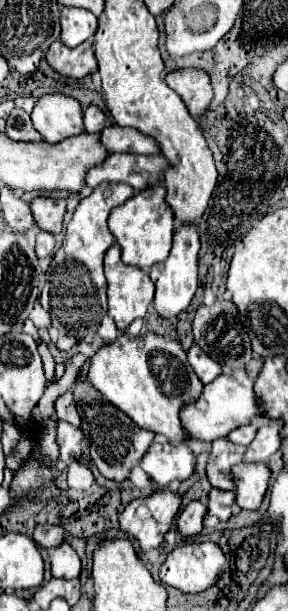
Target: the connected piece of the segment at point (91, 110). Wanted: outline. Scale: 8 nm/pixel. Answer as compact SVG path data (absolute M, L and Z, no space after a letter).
M88 107L84 111L84 127L86 127L86 133L100 133L104 127L110 125L110 119L98 109L98 107Z

